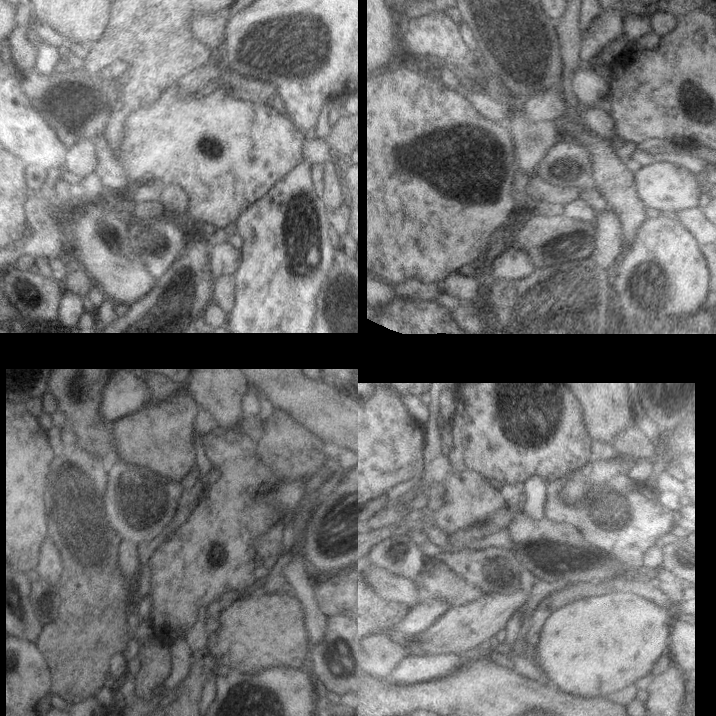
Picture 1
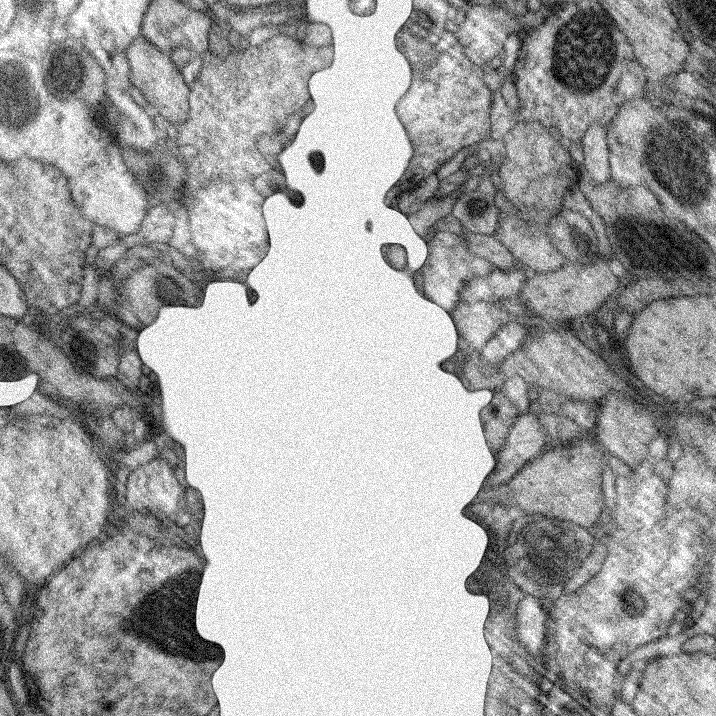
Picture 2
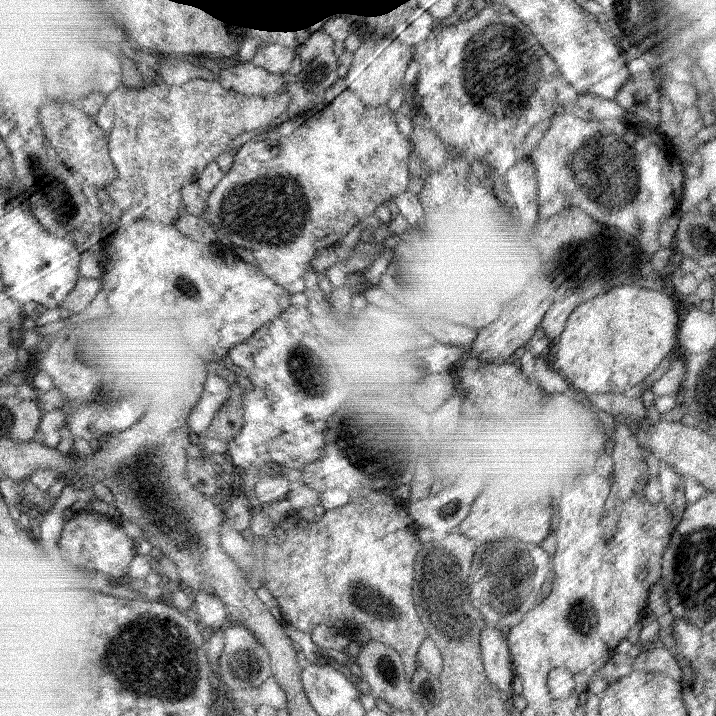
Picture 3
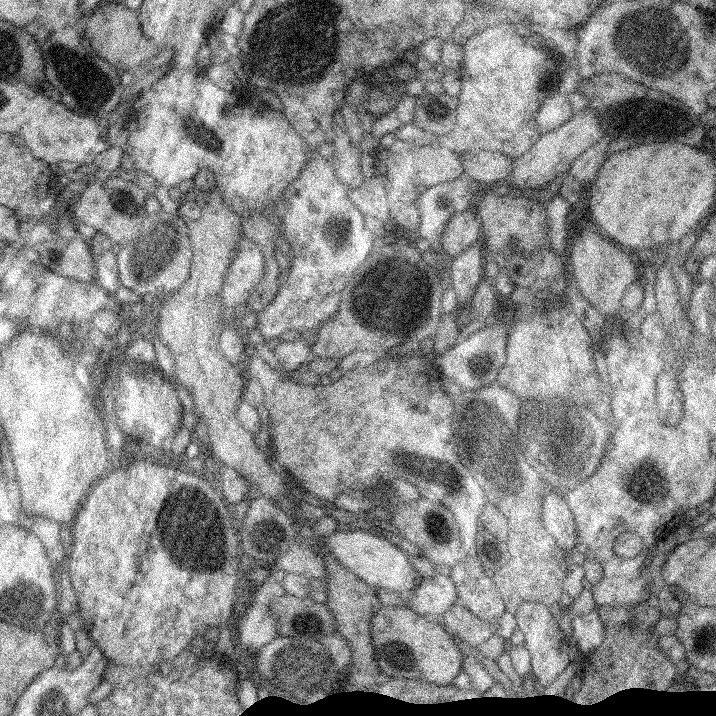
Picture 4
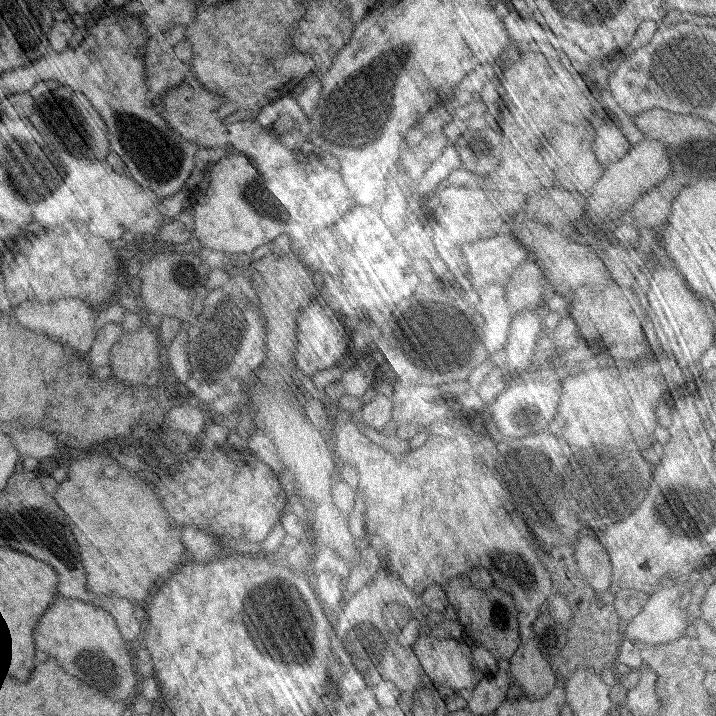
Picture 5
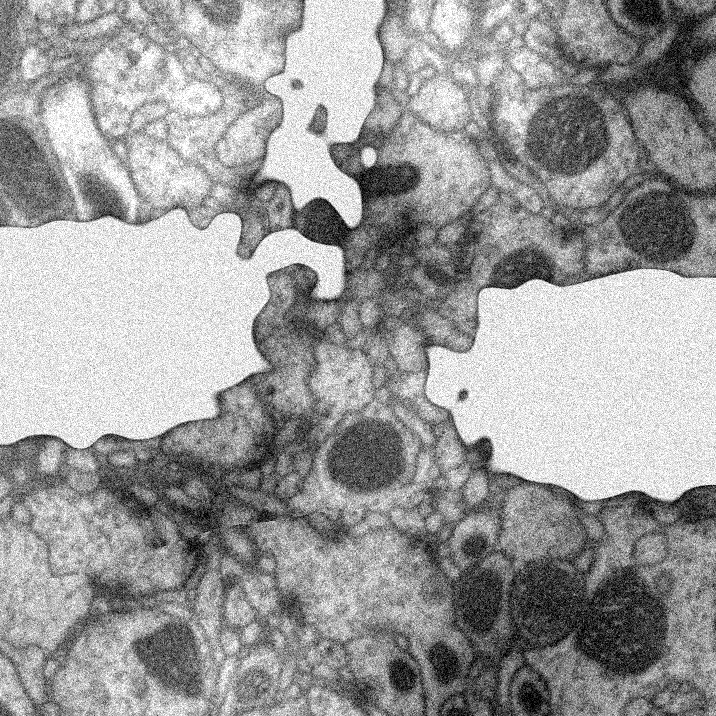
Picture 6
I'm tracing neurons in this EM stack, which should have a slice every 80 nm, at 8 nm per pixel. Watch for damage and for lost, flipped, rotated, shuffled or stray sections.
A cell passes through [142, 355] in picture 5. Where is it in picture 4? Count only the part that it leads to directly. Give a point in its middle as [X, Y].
[71, 259]

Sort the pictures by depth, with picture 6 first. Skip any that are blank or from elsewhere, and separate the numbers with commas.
6, 5, 4, 3, 2, 1

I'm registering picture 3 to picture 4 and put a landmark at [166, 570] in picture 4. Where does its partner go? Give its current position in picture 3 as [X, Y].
[114, 693]

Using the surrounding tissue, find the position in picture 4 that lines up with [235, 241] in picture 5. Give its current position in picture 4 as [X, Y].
[164, 171]

